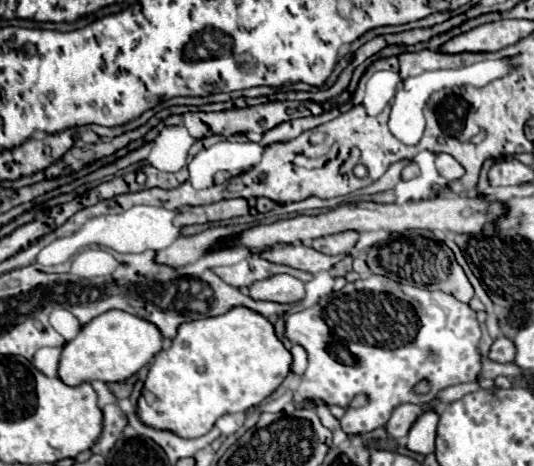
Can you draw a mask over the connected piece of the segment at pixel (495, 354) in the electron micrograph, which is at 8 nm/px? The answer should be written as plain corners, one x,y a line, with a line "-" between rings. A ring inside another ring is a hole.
498,336
488,352
488,358
494,362
512,362
514,360
514,344
506,336

